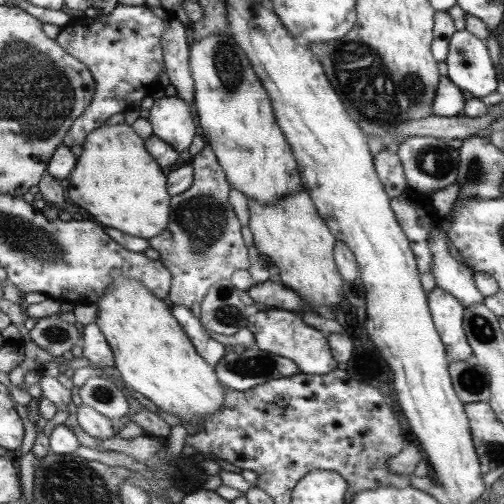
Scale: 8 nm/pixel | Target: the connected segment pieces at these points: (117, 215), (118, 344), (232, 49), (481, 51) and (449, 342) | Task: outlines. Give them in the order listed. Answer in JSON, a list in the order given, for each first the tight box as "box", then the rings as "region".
[{"box":[67,124,171,241],"region":[[[134,124],[104,125],[92,132],[83,147],[78,166],[67,184],[70,202],[86,208],[102,224],[131,236],[148,241],[162,235],[170,225],[171,215],[166,176],[148,152],[146,140],[136,134]]]},{"box":[97,276,226,435],"region":[[[122,276],[107,289],[98,306],[97,323],[115,351],[116,367],[123,380],[162,411],[178,416],[188,435],[204,426],[204,417],[225,407],[226,394],[215,368],[191,344],[174,312],[142,281]]]},{"box":[190,30,302,204],"region":[[[228,30],[204,35],[196,41],[190,41],[190,70],[195,82],[194,115],[201,134],[208,144],[215,149],[219,163],[232,188],[240,190],[248,199],[254,199],[259,204],[271,204],[294,191],[302,189],[302,172],[294,158],[291,146],[288,144],[282,129],[276,122],[272,101],[268,97],[263,81],[254,69],[247,53],[239,47],[236,39]]]},{"box":[445,30,498,99],"region":[[[457,30],[452,35],[445,62],[447,77],[474,97],[481,99],[498,90],[498,72],[491,58],[490,45],[475,33]]]},{"box":[427,286,474,362],"region":[[[438,286],[427,292],[427,295],[435,327],[447,348],[450,362],[468,360],[474,355],[474,350],[467,341],[466,329],[463,327],[466,308],[452,293]]]}]

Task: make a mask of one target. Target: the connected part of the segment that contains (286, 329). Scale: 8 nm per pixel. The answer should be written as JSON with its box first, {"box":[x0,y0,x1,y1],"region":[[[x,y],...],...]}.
{"box":[247,308,339,375],"region":[[[274,308],[264,311],[252,310],[248,315],[247,329],[254,333],[258,349],[289,358],[298,365],[298,370],[302,374],[327,375],[338,369],[339,361],[331,352],[331,344],[327,340],[327,335],[304,323],[299,313]]]}

